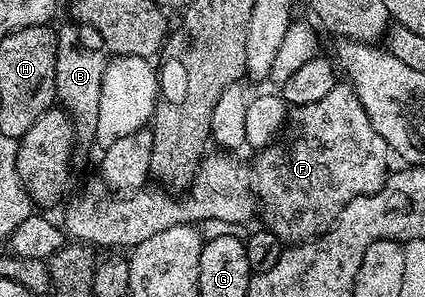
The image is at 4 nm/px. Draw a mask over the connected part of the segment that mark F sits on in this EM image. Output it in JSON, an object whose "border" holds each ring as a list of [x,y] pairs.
{"border":[[[338,82],[331,90],[331,94],[327,94],[319,102],[311,102],[307,106],[299,106],[293,108],[288,113],[287,119],[283,124],[283,131],[279,138],[274,139],[273,143],[267,148],[262,148],[256,153],[257,156],[251,163],[251,183],[259,201],[259,212],[265,215],[264,227],[269,229],[286,245],[292,246],[301,244],[304,240],[314,240],[316,236],[320,236],[323,232],[328,232],[333,224],[339,218],[339,214],[347,206],[347,202],[351,202],[360,196],[366,196],[372,192],[379,191],[385,184],[391,171],[391,149],[389,143],[381,136],[381,129],[372,124],[371,118],[367,116],[367,110],[363,108],[363,102],[359,102],[359,98],[355,94],[355,90],[348,83]]]}

